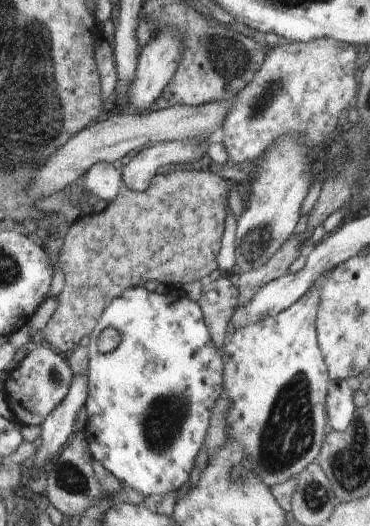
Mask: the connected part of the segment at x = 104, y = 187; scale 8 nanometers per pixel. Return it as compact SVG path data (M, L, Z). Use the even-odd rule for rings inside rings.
M96 163L85 172L85 179L80 187L88 196L102 198L110 202L124 188L120 171L112 163Z

